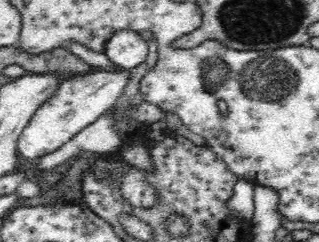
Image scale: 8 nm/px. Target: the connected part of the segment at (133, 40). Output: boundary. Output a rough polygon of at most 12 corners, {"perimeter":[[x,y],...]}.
{"perimeter":[[120,30],[106,42],[105,53],[125,70],[146,61],[140,32]]}

